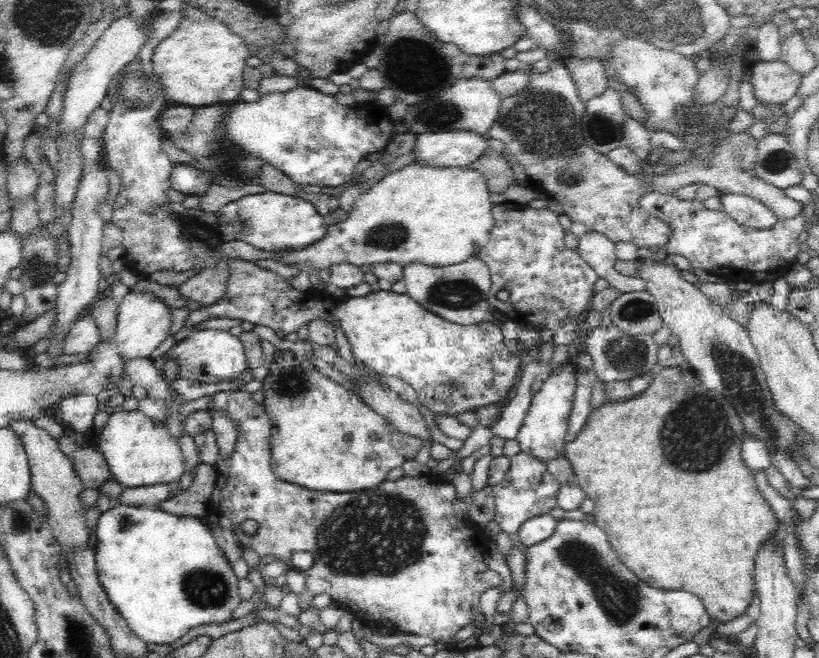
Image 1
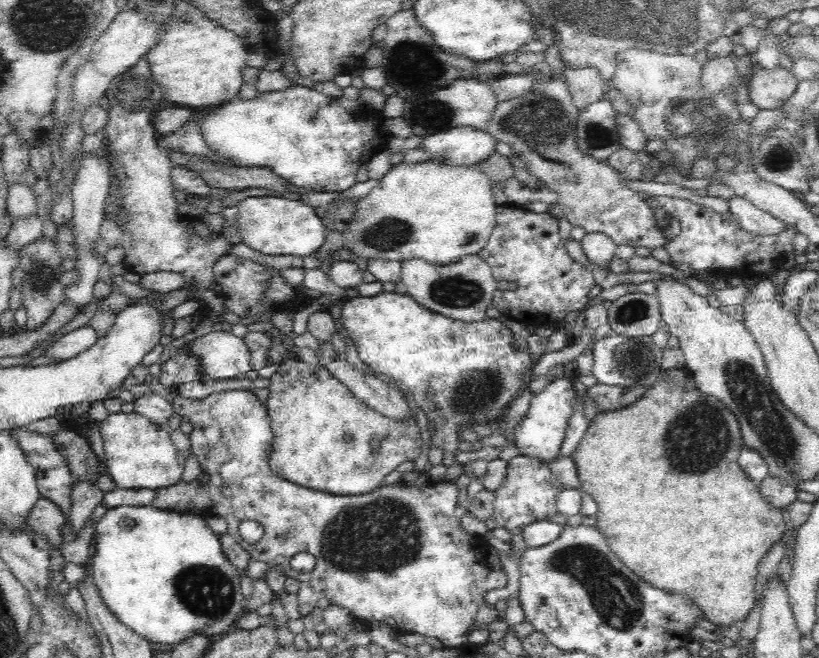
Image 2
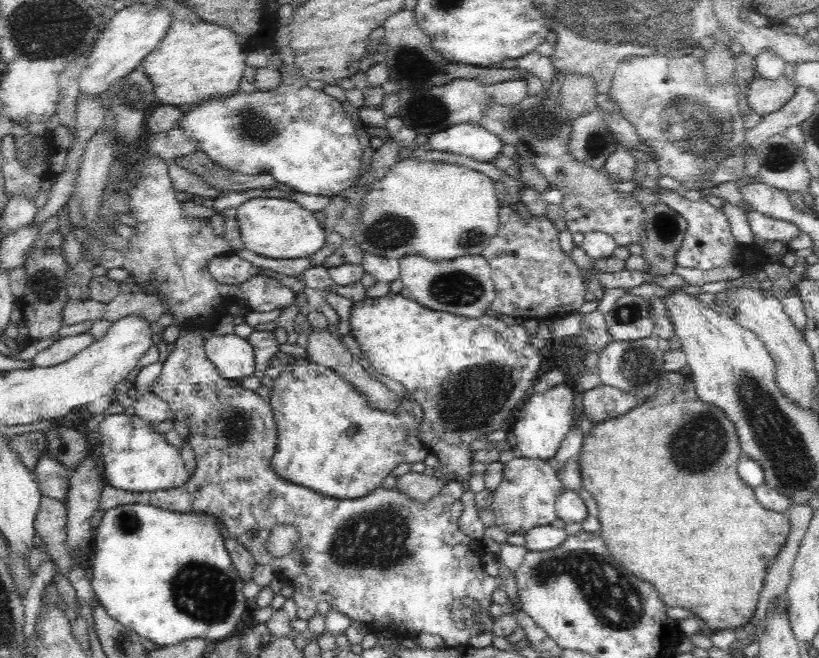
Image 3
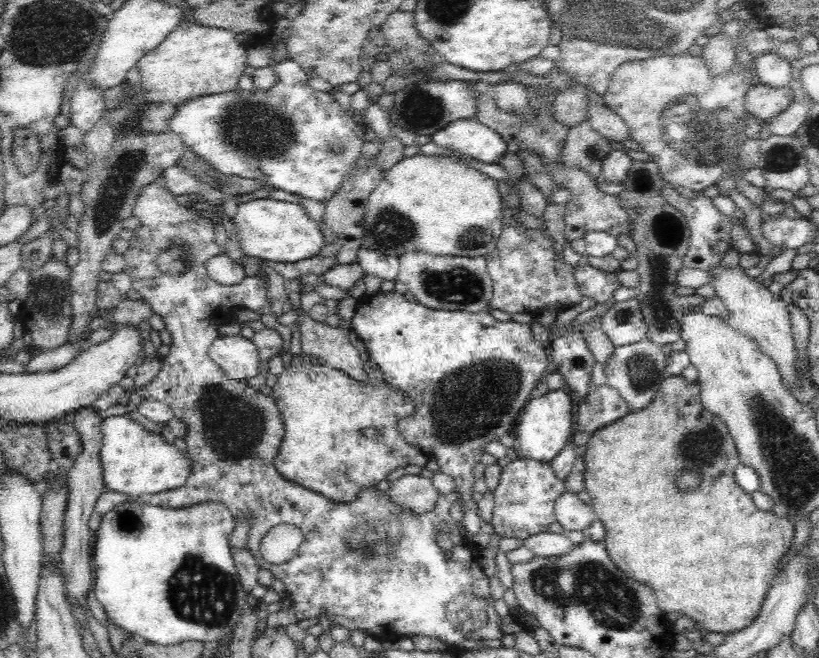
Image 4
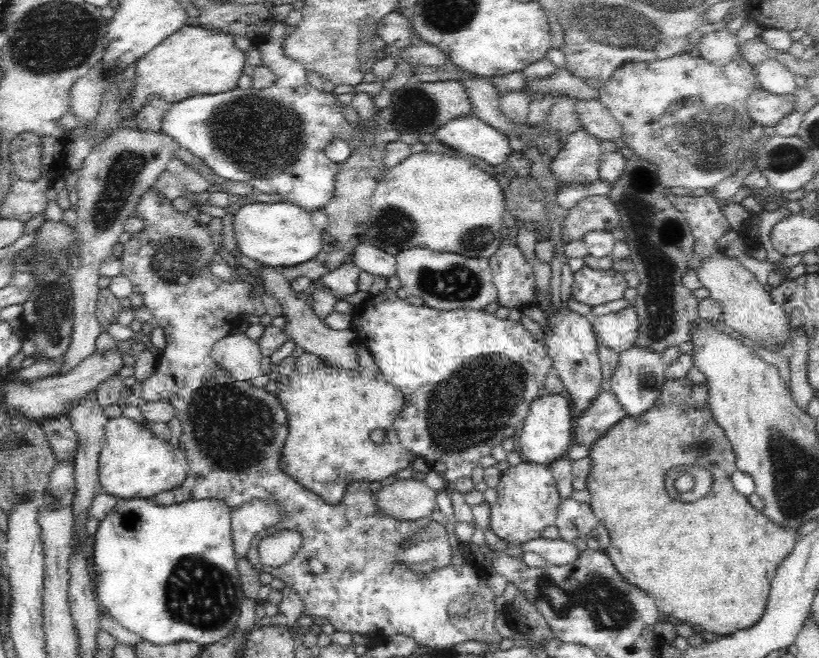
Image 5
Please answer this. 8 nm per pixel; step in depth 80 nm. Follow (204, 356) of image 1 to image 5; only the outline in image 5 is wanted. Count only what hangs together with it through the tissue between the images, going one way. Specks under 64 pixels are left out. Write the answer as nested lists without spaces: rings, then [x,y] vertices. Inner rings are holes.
[[[232,332],[214,343],[211,358],[237,383],[266,373],[265,359],[257,341]]]

